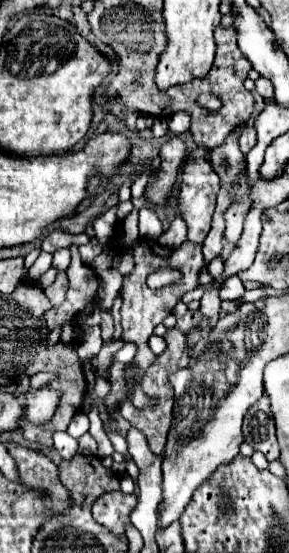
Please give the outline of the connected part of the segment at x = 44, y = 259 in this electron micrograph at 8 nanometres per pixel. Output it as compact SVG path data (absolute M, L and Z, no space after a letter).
M40 251L39 257L28 270L31 280L38 281L40 277L47 272L52 264L53 255Z

